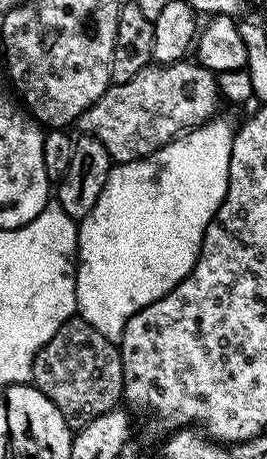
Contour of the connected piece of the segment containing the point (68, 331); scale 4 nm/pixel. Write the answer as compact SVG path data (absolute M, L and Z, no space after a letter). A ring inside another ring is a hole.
M68 319L62 329L38 349L32 366L32 383L56 406L58 413L62 413L69 427L85 427L94 417L113 410L119 404L116 402L121 402L124 374L119 346L102 337L85 319Z

